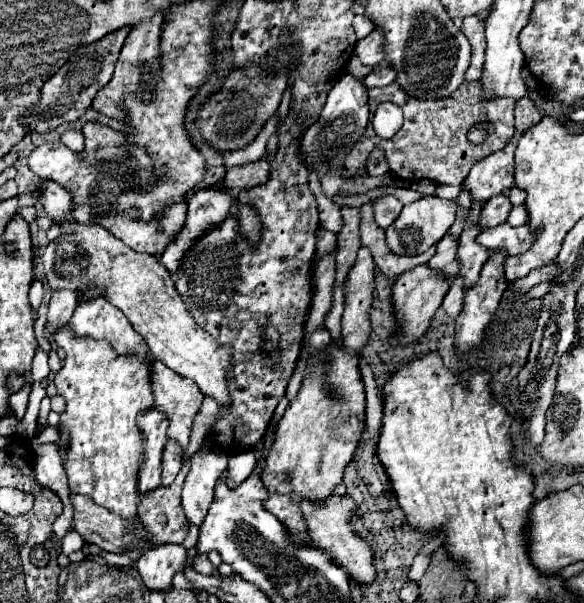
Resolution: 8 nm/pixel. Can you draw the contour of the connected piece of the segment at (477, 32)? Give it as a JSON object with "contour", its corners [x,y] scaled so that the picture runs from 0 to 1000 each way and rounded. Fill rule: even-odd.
{"contour":[[[803,27],[803,30],[793,30],[789,53],[803,63],[803,70],[810,76],[810,96],[807,96],[807,109],[800,116],[800,133],[820,133],[824,113],[830,103],[830,43],[824,40],[820,30]]]}

